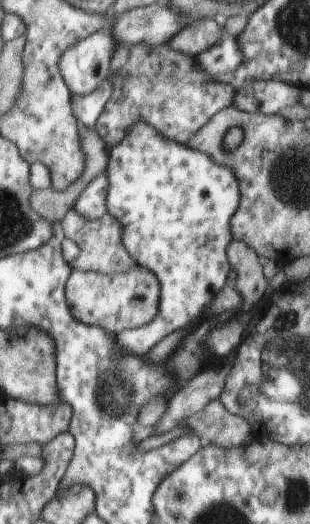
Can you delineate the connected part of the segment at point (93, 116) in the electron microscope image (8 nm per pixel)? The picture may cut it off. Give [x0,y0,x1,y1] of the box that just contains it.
[71,74,113,130]

